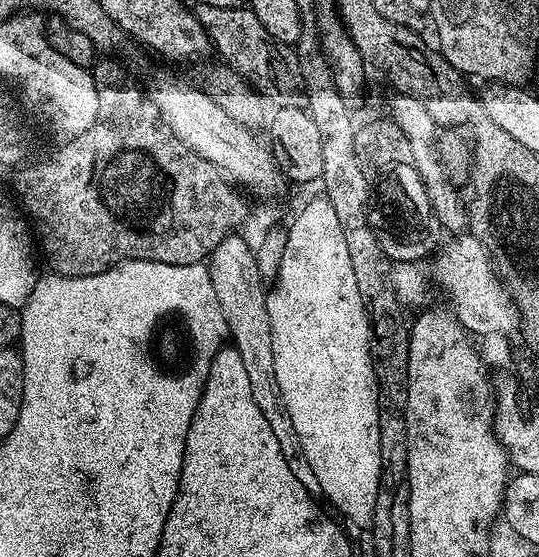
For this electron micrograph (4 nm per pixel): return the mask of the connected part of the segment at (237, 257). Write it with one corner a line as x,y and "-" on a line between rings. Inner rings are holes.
235,234
224,238
220,246
211,252
208,257
208,267
212,278
212,290
216,290
218,305
222,307
222,317
226,320
225,331
232,339
232,346
240,350
240,358
244,361
244,371
248,373
248,386
252,386
252,399
256,401
256,406
260,406
260,414
268,421
268,426
272,426
272,434
276,434
276,442
280,442
280,450
284,453
284,459
288,461
288,467
292,469
292,475
300,481
300,486
312,494
320,493
320,481
316,479
316,474
312,466
308,466
308,458
304,458
304,450
300,446
300,438
292,426
292,418
288,418
286,408
282,404
282,399
276,386
276,365
272,359
272,322
268,318
268,306
266,305
267,289
262,289
264,277
260,267
259,257
250,249
248,241
242,234

